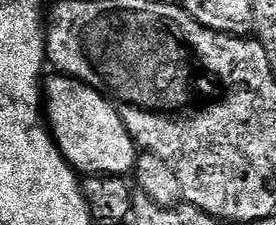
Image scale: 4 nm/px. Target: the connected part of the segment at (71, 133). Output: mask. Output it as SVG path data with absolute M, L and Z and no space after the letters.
M63 75L50 77L42 89L42 109L52 140L69 165L81 174L97 177L124 177L131 174L136 167L138 146L126 131L112 102L82 81Z

